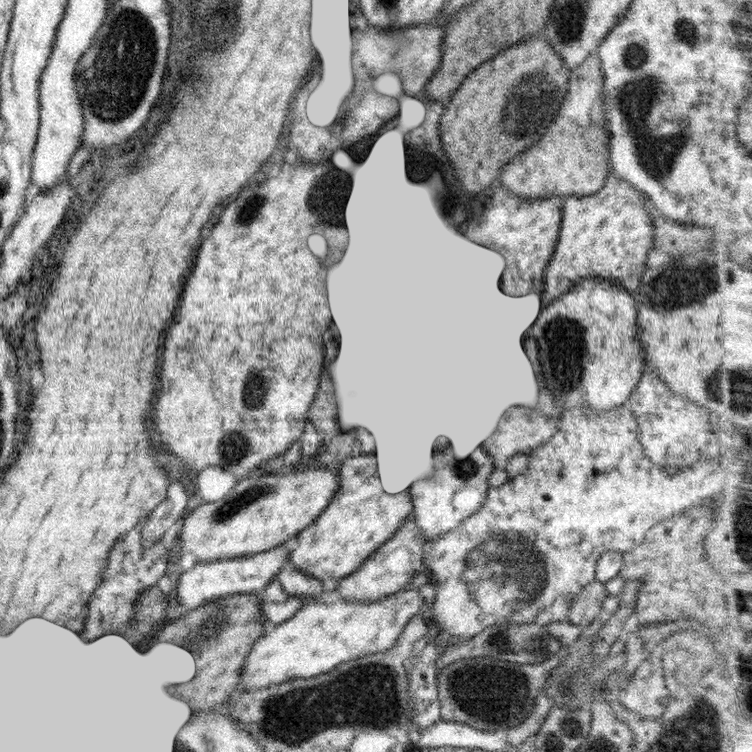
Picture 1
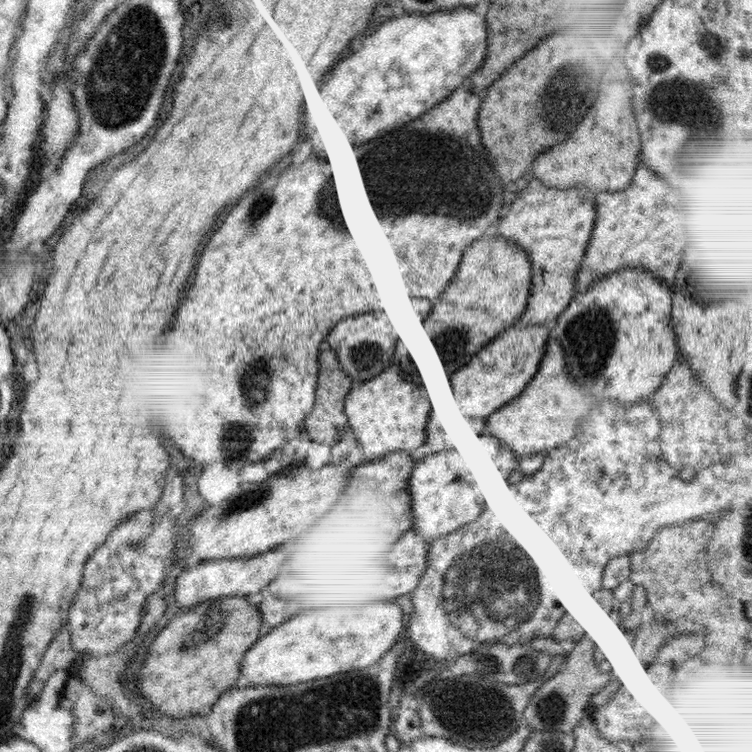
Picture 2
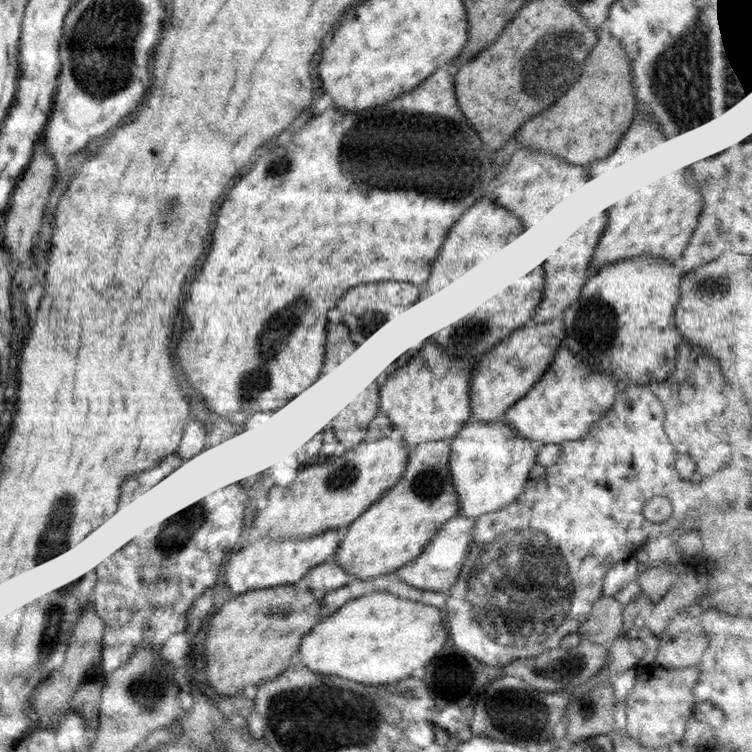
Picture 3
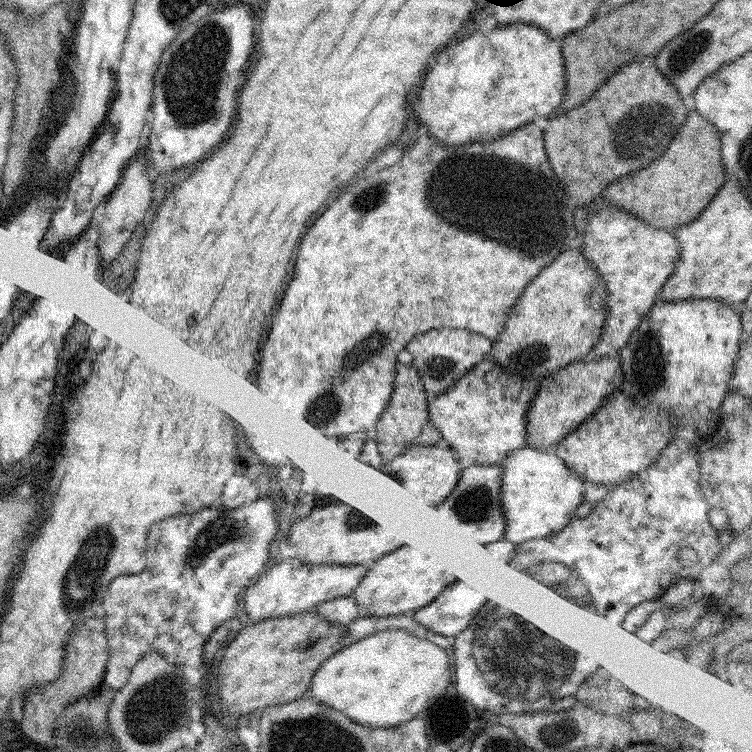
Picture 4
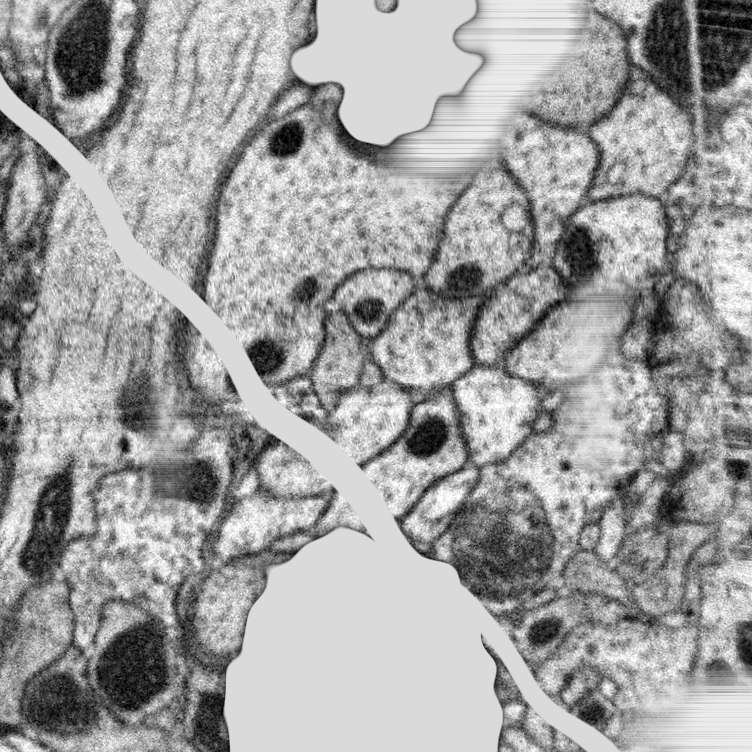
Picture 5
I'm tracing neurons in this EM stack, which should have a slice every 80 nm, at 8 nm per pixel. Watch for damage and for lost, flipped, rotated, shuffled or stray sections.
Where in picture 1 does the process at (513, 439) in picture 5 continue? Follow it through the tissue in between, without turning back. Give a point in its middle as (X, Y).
(446, 487)

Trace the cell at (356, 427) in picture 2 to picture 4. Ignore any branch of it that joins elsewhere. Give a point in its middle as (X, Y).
(484, 416)

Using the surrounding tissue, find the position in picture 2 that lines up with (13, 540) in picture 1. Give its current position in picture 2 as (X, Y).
(3, 541)

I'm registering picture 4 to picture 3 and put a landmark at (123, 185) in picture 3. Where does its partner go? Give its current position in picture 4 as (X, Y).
(204, 220)

